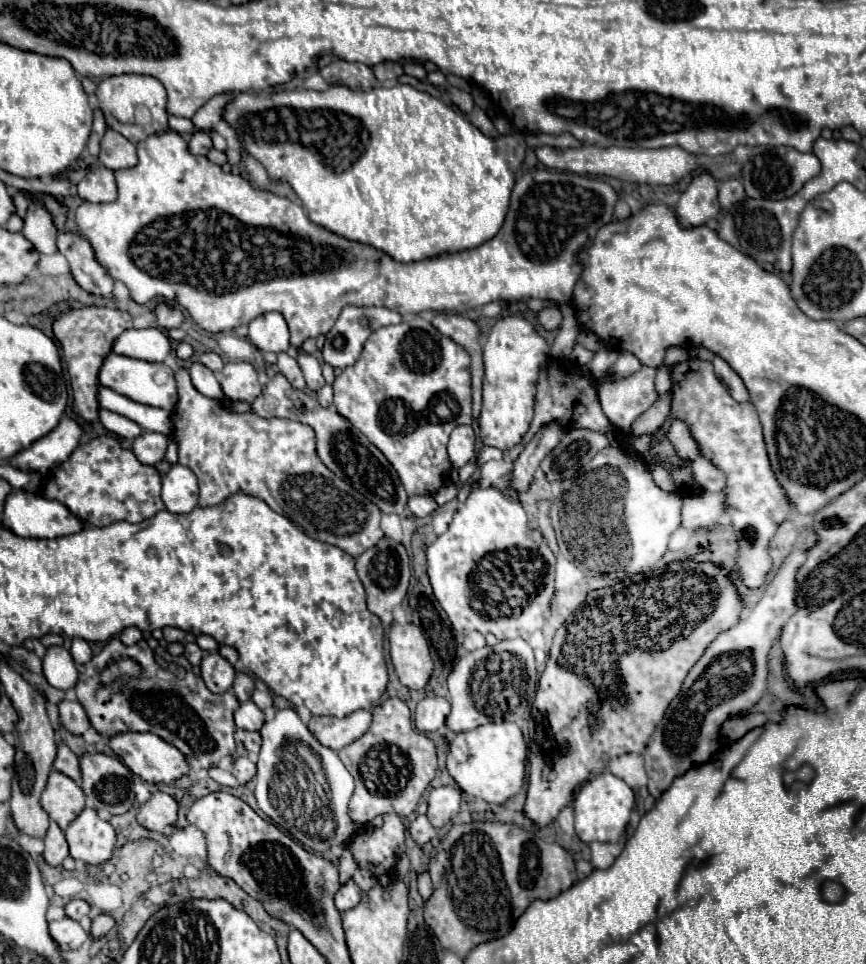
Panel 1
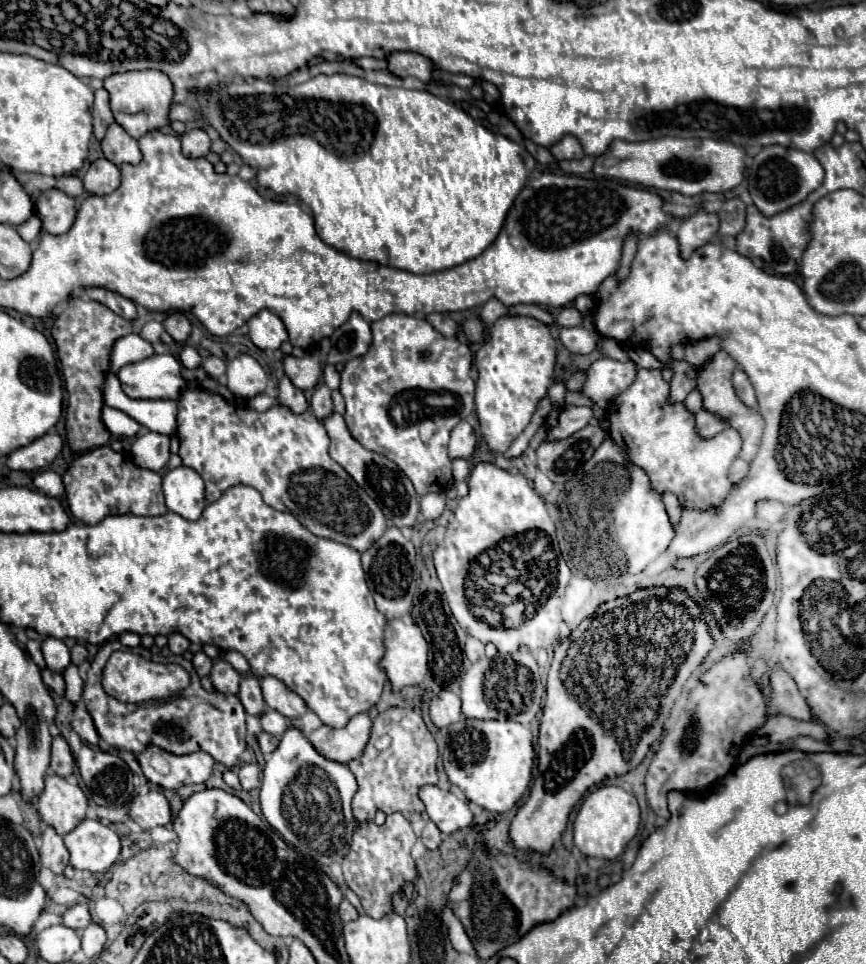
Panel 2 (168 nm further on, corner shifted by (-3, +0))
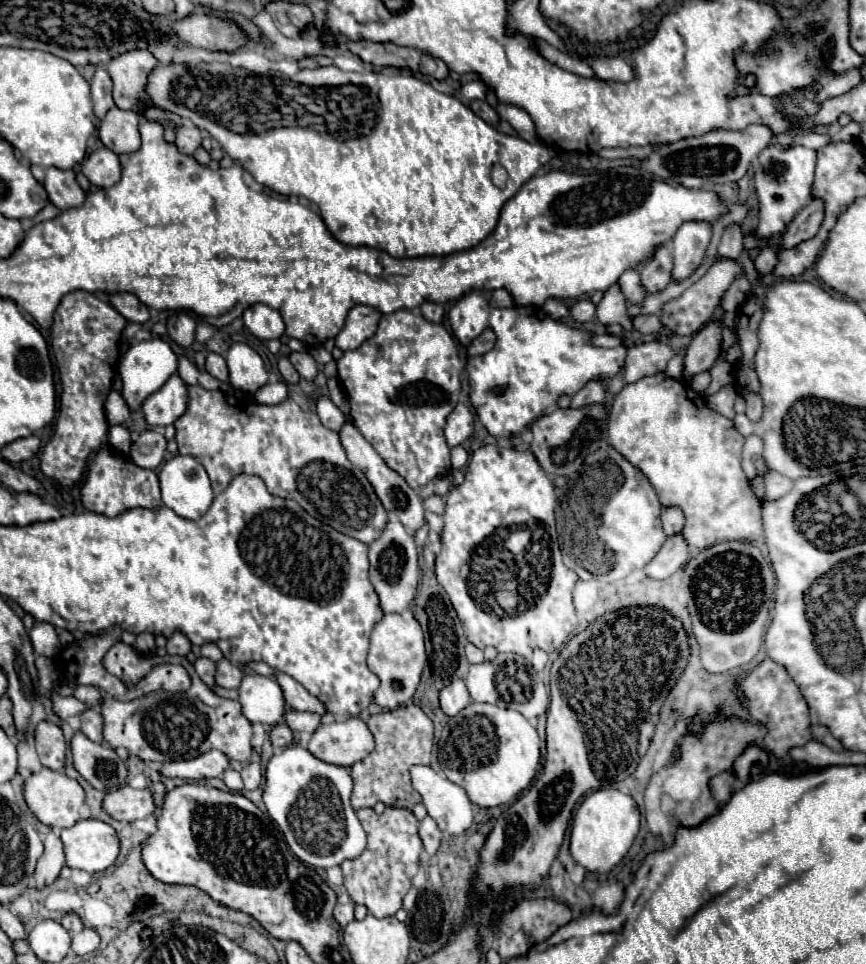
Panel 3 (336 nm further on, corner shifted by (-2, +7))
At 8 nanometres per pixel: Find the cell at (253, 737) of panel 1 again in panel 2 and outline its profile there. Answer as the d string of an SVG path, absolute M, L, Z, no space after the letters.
M260 733L260 735L258 735L258 743L260 743L262 753L264 753L264 755L268 755L268 753L272 753L272 751L278 747L280 737L270 735L270 733Z

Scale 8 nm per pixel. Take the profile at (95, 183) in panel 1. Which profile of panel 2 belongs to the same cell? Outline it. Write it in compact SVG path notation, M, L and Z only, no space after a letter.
M96 159L86 175L84 175L84 189L92 195L108 195L120 185L120 169L108 159Z

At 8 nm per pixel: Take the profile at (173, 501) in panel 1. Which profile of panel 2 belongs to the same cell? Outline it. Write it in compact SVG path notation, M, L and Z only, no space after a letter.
M182 465L168 471L164 475L164 483L166 507L188 521L196 521L206 507L202 477L194 469Z

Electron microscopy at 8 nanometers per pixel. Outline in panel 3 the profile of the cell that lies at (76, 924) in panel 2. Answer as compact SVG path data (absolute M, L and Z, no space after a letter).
M65 914L63 918L61 918L61 924L71 932L71 934L77 934L77 932L81 932L83 930L83 922L81 922L81 918L77 916L77 914Z

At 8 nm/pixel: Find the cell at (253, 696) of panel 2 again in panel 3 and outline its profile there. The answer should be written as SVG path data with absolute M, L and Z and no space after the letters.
M247 674L239 686L239 702L249 722L283 722L285 700L279 684L269 676Z

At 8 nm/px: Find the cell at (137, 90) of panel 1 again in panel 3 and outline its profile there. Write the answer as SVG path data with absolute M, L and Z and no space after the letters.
M145 50L121 54L107 64L107 72L113 80L113 98L121 110L131 110L143 116L151 106L145 104L145 96L141 96L141 92L145 92L145 80L153 68L157 68L157 60Z

